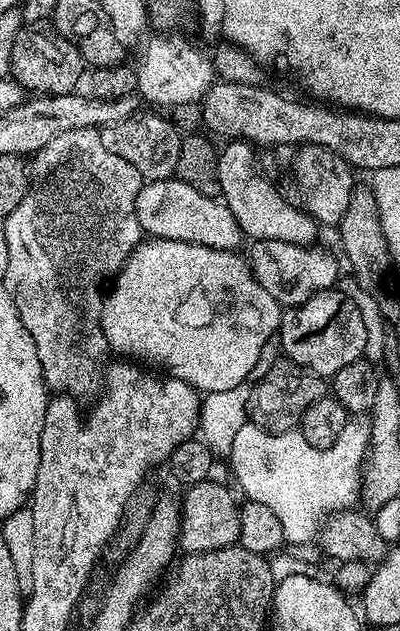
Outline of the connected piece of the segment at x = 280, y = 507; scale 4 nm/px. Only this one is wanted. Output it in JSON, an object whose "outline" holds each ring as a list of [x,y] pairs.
{"outline":[[[362,414],[351,415],[344,430],[340,430],[340,438],[327,448],[312,446],[301,430],[270,433],[247,422],[240,426],[236,439],[232,441],[228,460],[242,487],[243,497],[264,502],[264,506],[280,518],[286,544],[292,546],[308,543],[317,534],[318,527],[320,532],[324,518],[353,509],[359,503],[363,465],[369,449],[370,421]]]}

